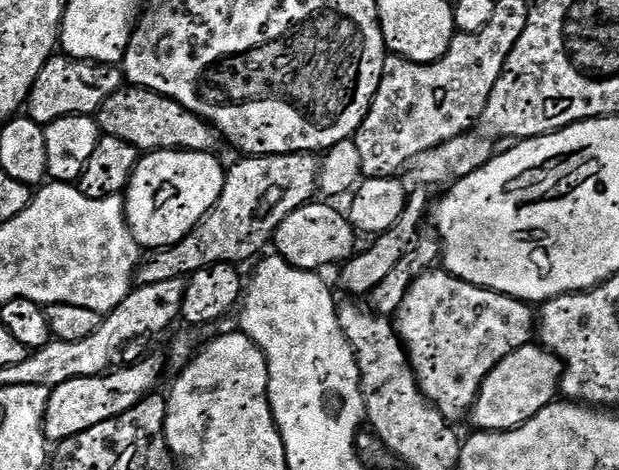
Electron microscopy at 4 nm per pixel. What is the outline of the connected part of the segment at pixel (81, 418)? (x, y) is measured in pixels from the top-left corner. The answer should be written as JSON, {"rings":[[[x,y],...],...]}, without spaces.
{"rings":[[[149,355],[107,374],[64,381],[64,385],[53,388],[46,410],[47,440],[51,444],[61,445],[64,440],[92,429],[92,425],[106,423],[109,419],[135,410],[139,406],[138,402],[157,385],[162,375],[163,356],[161,359],[158,355]]]}

